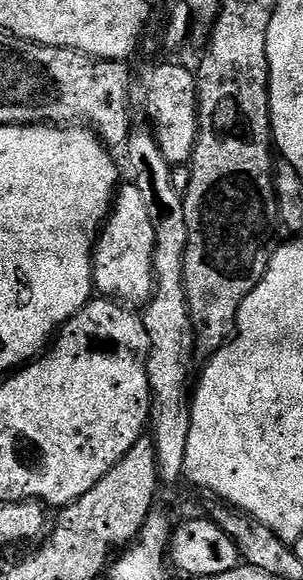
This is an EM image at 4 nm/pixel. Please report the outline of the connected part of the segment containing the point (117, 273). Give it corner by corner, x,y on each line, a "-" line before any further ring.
126,184
117,191
112,209
101,227
92,255
92,286
103,298
121,300
126,304
145,303
154,292
154,245
156,232
152,228
152,219
144,204
140,188

